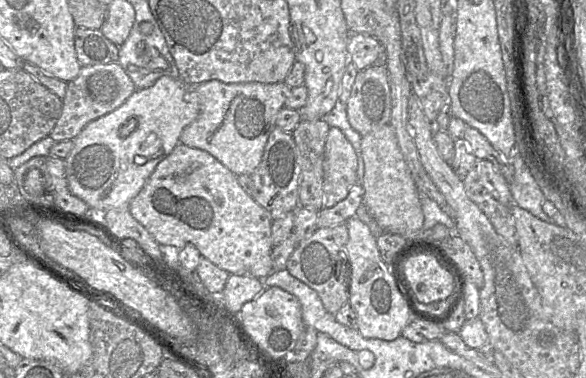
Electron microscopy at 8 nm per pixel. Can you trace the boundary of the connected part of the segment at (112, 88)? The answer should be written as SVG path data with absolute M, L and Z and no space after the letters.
M118 62L83 66L79 75L67 83L61 115L49 135L55 142L73 140L88 123L117 109L135 91L134 83Z

